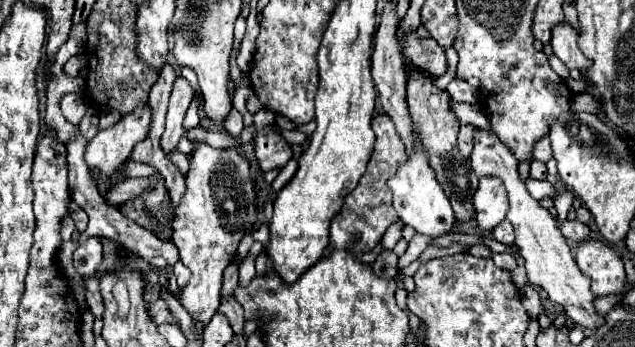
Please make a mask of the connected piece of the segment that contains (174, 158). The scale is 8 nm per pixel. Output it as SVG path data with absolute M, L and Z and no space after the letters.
M165 153L167 155L167 159L173 163L173 165L177 165L179 167L179 171L181 171L181 175L185 175L187 171L189 171L189 159L187 159L187 155L183 155L183 153Z

